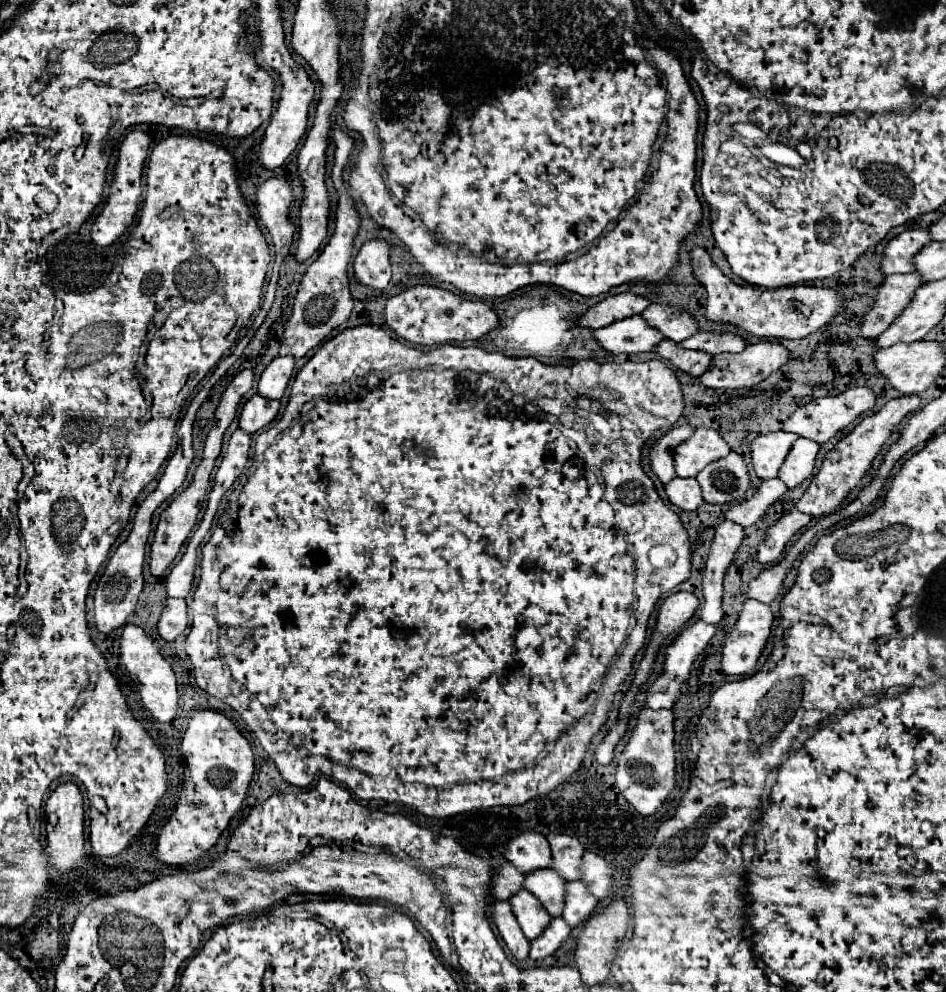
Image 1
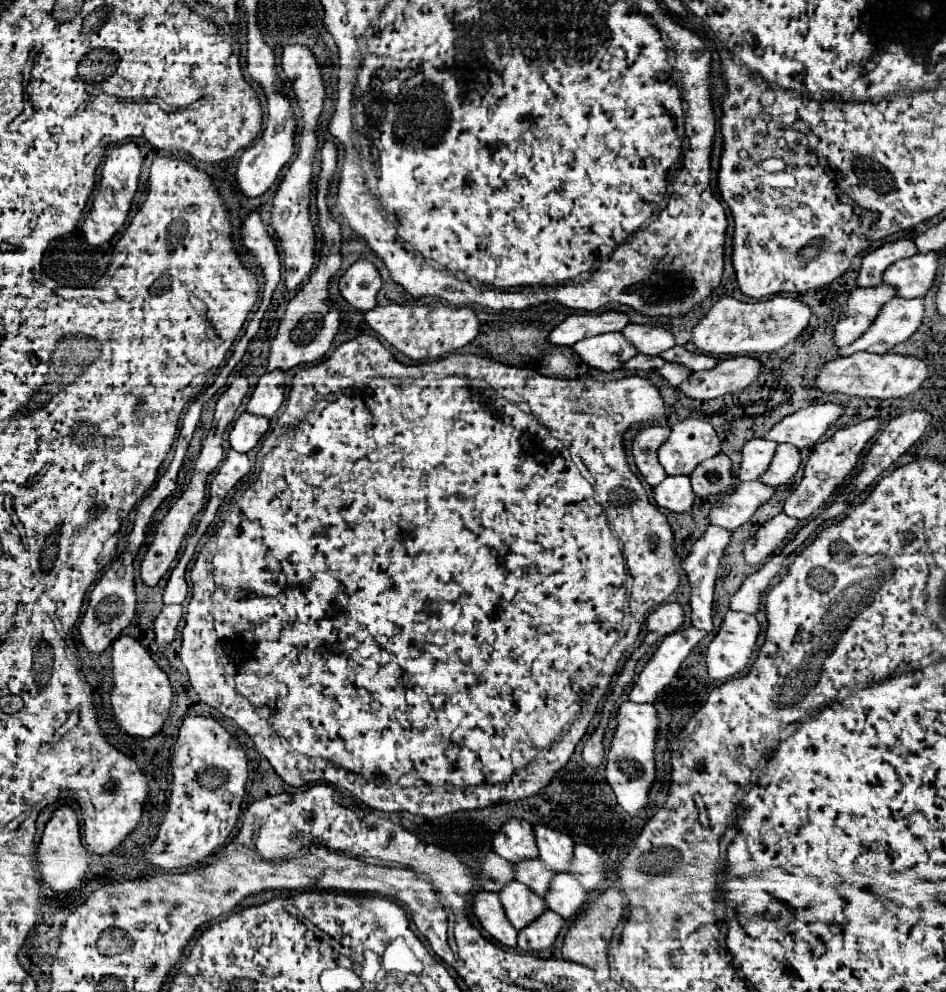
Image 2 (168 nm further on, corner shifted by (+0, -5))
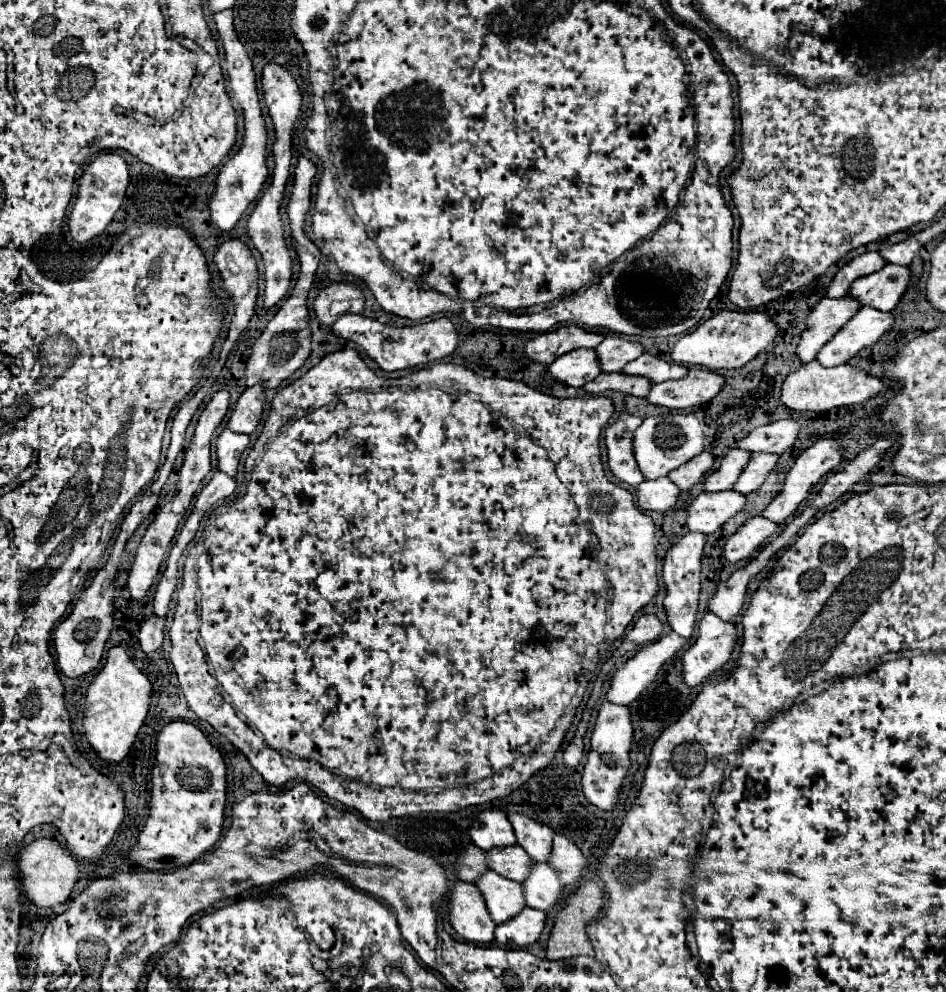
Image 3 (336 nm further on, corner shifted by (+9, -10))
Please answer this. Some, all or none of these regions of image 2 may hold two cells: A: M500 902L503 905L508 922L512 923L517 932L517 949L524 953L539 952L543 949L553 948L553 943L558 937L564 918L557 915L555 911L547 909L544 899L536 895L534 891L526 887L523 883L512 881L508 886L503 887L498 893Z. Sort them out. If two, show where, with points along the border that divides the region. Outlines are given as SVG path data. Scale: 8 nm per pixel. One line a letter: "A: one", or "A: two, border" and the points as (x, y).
A: two, border (546, 910), (543, 910), (517, 932)

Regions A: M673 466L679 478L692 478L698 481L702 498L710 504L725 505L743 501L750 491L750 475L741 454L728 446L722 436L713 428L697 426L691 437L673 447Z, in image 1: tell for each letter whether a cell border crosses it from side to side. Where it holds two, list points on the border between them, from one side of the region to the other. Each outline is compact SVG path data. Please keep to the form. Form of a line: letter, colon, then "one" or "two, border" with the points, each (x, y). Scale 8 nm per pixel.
A: two, border (730, 450), (722, 457), (708, 463), (695, 477)

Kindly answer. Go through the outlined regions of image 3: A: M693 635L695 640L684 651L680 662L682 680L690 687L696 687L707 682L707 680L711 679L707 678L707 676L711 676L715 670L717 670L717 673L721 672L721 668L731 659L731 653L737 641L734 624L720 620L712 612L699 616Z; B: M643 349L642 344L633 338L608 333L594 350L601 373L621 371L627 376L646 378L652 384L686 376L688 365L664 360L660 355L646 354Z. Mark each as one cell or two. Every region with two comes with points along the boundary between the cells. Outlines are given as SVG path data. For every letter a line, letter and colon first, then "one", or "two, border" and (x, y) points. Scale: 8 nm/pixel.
A: one
B: two, border (643, 353), (626, 363), (619, 370)

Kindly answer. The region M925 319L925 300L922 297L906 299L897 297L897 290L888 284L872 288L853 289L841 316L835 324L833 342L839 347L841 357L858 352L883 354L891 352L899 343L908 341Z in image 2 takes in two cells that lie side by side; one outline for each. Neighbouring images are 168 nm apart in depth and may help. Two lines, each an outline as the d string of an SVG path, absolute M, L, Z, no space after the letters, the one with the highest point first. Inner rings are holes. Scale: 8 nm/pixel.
M888 284L853 289L835 324L835 345L844 348L860 339L874 323L884 304L893 297L897 297L897 290Z
M893 297L888 300L884 307L881 308L874 323L868 328L868 331L860 337L860 339L854 341L852 344L848 344L847 347L839 348L839 355L841 357L850 357L858 352L870 352L876 354L883 354L891 352L894 347L897 347L899 343L908 341L925 319L925 300L922 297L916 297L914 299L906 299L900 297Z

